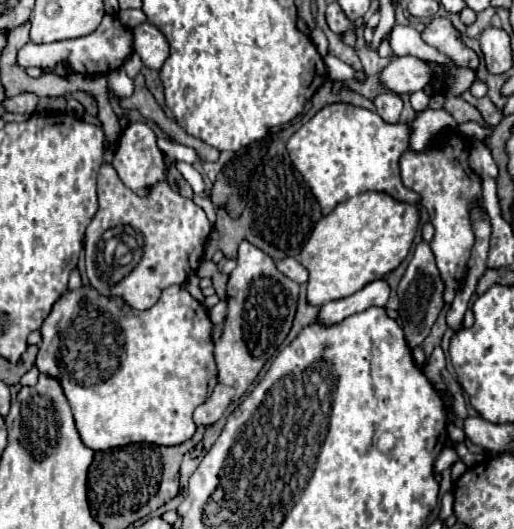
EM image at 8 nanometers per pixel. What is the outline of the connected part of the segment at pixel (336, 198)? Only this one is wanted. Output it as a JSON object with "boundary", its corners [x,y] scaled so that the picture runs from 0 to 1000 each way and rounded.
{"boundary":[[[685,197],[630,200],[584,246],[568,253],[556,280],[576,321],[599,344],[626,405],[642,405],[650,389],[704,363],[747,363],[774,382],[809,386],[817,371],[794,359],[778,340],[778,291],[794,280],[800,234],[755,234],[732,212],[693,204]]]}

